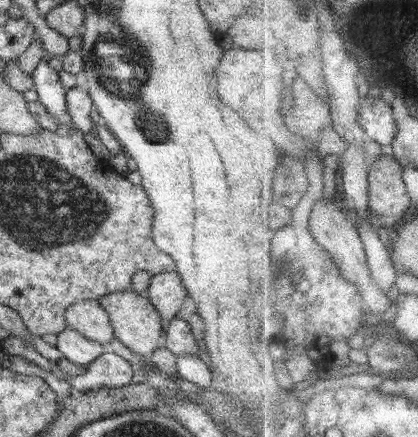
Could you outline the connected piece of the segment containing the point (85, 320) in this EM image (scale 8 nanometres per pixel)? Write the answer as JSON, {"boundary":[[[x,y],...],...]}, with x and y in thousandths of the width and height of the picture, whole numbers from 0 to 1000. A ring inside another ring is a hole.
{"boundary":[[[234,684],[189,689],[160,705],[153,716],[160,751],[187,757],[218,780],[256,794],[273,776],[273,753],[258,716]]]}

